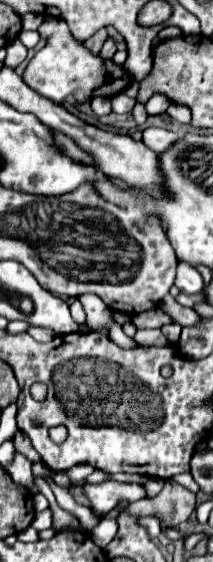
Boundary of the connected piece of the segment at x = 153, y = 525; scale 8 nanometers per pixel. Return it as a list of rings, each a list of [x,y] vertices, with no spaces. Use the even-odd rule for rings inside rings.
[[[141,517],[139,519],[139,524],[147,529],[147,532],[151,538],[159,536],[159,532],[161,532],[159,527],[159,520],[155,517]]]

